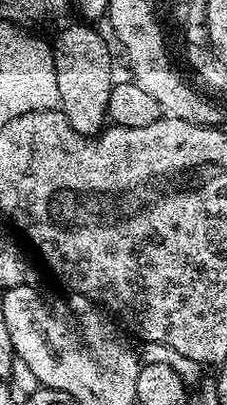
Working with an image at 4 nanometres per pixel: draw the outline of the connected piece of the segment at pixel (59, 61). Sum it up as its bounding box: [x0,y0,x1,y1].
[53,23,117,138]

